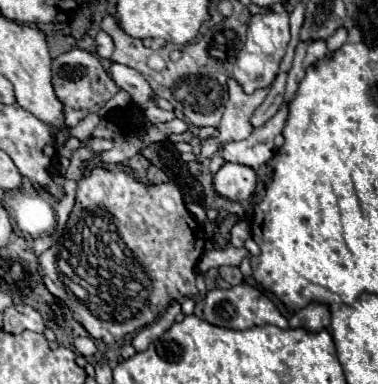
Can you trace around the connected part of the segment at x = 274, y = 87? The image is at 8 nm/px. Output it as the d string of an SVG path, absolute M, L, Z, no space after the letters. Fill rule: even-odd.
M282 71L282 73L276 75L274 83L270 85L270 91L268 91L264 103L254 111L254 115L252 115L252 119L250 119L254 127L264 125L264 123L266 123L266 121L268 121L268 119L278 111L278 107L280 107L280 103L282 103L284 87L286 87L286 73Z

